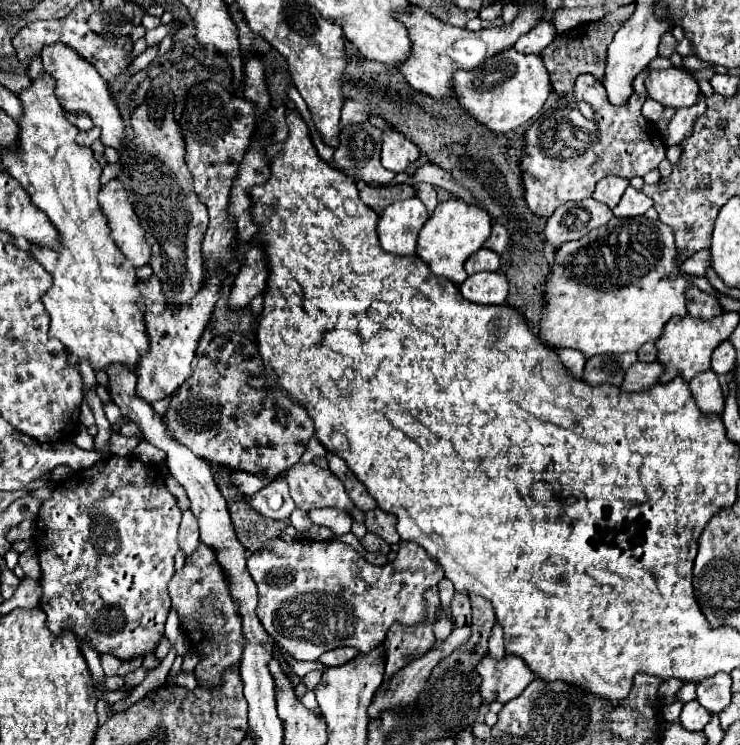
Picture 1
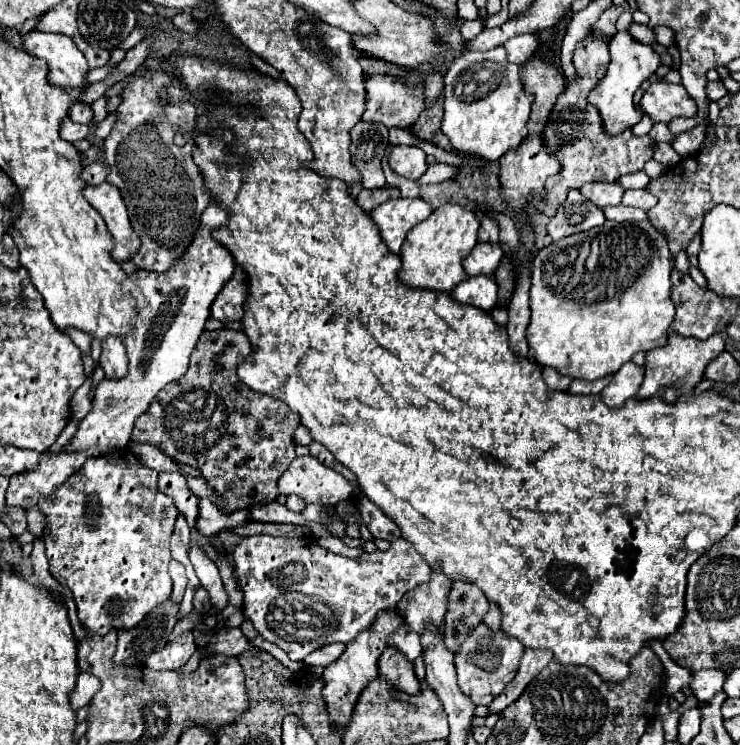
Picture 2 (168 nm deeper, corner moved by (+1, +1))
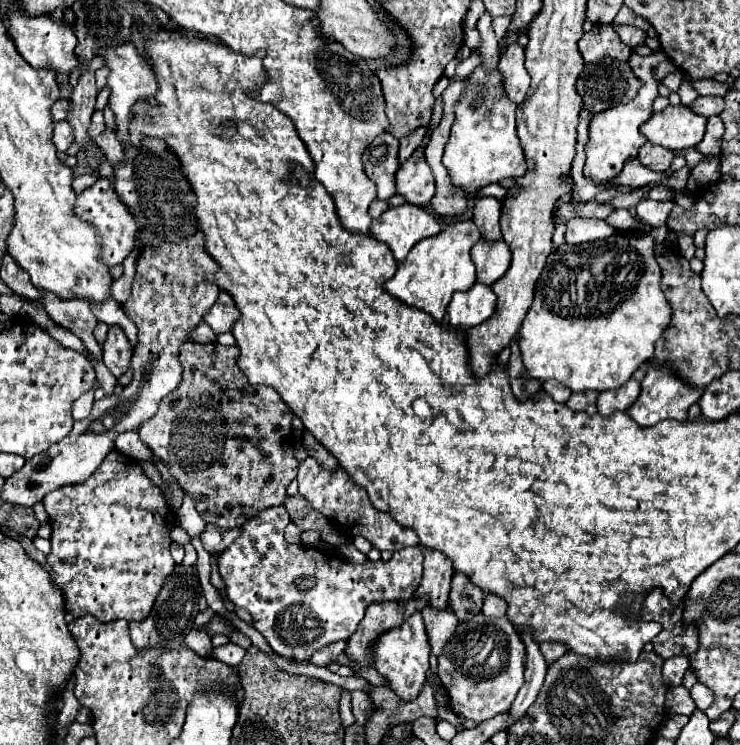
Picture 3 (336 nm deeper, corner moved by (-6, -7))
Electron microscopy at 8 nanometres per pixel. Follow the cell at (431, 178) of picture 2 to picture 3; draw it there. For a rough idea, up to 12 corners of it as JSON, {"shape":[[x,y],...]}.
{"shape":[[497,183],[479,190],[479,196],[503,200],[509,191]]}

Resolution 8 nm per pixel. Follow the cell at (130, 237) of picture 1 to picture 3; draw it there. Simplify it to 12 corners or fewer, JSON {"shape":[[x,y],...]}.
{"shape":[[107,178],[83,190],[75,216],[97,228],[101,260],[121,264],[137,224]]}

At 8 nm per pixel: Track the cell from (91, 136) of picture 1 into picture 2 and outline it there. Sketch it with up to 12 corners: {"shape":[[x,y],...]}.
{"shape":[[64,118],[60,136],[68,142],[84,140],[88,126]]}

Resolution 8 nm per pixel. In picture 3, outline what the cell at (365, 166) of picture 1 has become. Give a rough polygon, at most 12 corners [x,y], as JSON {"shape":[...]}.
{"shape":[[381,134],[363,154],[377,198],[395,196],[399,140]]}

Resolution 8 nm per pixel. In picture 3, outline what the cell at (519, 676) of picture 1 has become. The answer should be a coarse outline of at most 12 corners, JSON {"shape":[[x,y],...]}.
{"shape":[[507,616],[457,624],[437,676],[481,724],[523,686],[525,644]]}

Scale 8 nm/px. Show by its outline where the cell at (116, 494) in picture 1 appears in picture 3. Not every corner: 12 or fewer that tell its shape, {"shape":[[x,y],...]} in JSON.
{"shape":[[115,450],[43,498],[75,618],[147,618],[177,514]]}

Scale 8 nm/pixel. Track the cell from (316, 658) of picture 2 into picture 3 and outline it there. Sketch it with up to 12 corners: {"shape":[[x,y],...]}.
{"shape":[[343,640],[327,644],[311,656],[315,666],[331,664],[343,650]]}

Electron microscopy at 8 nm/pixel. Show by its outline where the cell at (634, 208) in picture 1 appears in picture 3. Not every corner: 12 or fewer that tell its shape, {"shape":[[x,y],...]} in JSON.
{"shape":[[643,200],[637,216],[651,226],[663,226],[673,202]]}

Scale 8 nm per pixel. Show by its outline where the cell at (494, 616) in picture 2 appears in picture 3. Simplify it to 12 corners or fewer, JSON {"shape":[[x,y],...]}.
{"shape":[[489,592],[481,612],[501,618],[507,612],[507,602]]}

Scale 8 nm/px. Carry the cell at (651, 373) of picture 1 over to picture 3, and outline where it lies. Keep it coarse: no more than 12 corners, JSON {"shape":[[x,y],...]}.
{"shape":[[635,378],[617,390],[599,392],[599,414],[625,412],[637,400]]}

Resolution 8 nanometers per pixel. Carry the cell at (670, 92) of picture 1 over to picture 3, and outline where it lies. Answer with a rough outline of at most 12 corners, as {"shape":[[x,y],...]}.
{"shape":[[687,106],[655,112],[641,132],[669,150],[695,148],[707,118]]}

